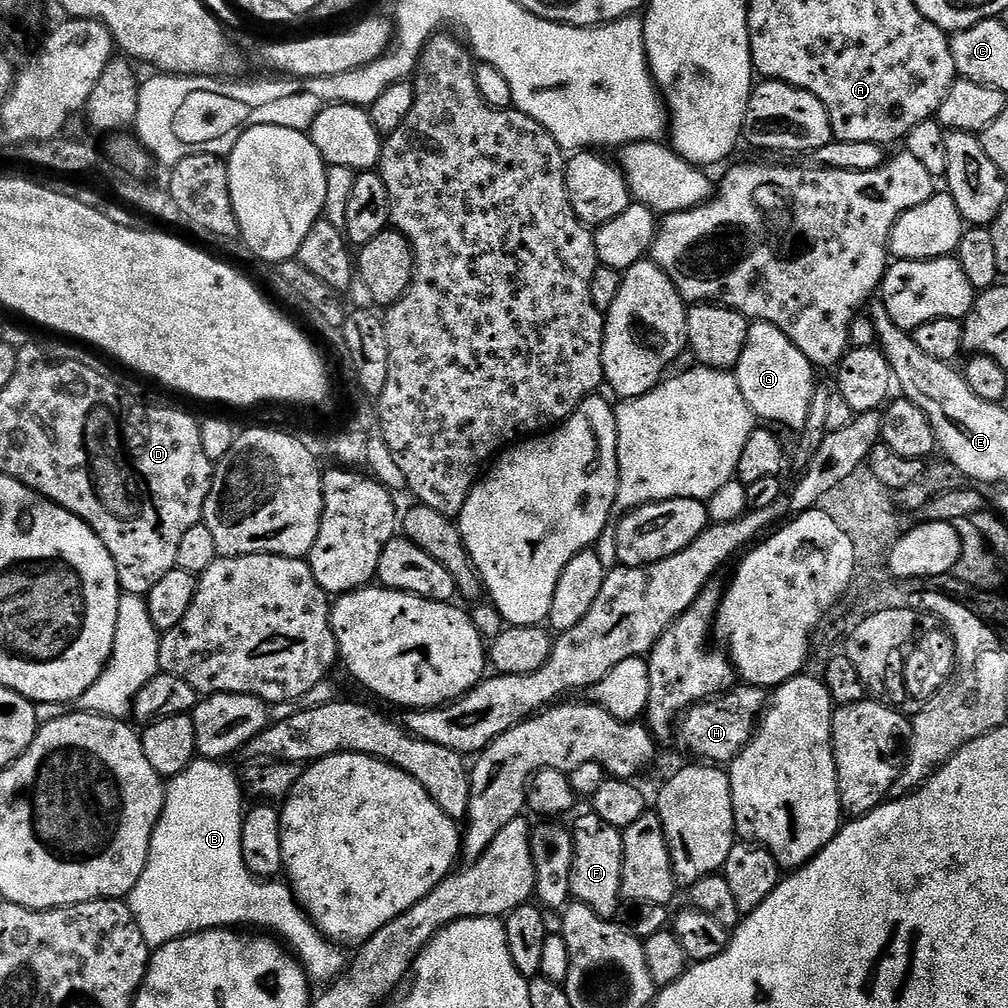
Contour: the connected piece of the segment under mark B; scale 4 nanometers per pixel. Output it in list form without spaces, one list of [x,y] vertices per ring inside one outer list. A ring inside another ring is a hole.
[[[203,758],[193,759],[186,770],[182,770],[177,776],[171,777],[167,781],[166,791],[164,793],[164,809],[160,814],[160,820],[156,823],[156,828],[152,831],[152,841],[150,842],[150,850],[148,851],[148,861],[142,870],[142,874],[138,878],[138,882],[132,888],[126,897],[126,903],[129,910],[134,914],[138,930],[142,930],[142,938],[148,940],[149,949],[155,950],[168,944],[171,940],[177,940],[183,936],[191,936],[193,932],[211,932],[222,928],[239,929],[239,924],[245,924],[248,930],[263,930],[265,933],[271,934],[273,937],[279,938],[286,945],[289,952],[300,961],[300,967],[307,973],[309,981],[324,980],[331,981],[333,978],[341,975],[346,967],[346,956],[344,956],[339,947],[328,940],[323,934],[312,925],[304,909],[296,902],[296,897],[292,894],[292,889],[287,883],[281,882],[276,878],[261,878],[252,875],[252,871],[244,864],[244,859],[240,853],[240,827],[244,821],[244,813],[246,811],[245,793],[242,791],[242,785],[235,771],[231,772],[227,768],[227,763],[219,760],[205,760]]]

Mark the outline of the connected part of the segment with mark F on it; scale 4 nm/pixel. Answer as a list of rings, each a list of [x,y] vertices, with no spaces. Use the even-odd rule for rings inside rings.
[[[588,810],[585,816],[570,824],[573,858],[572,873],[569,876],[571,899],[578,904],[590,906],[594,914],[604,920],[612,920],[622,903],[622,858],[624,857],[624,834],[621,829],[602,822],[596,813]]]

